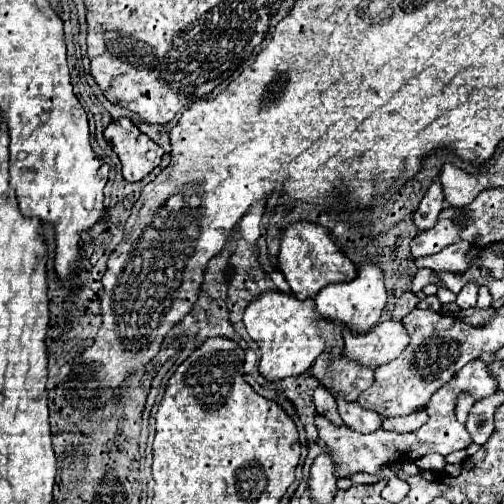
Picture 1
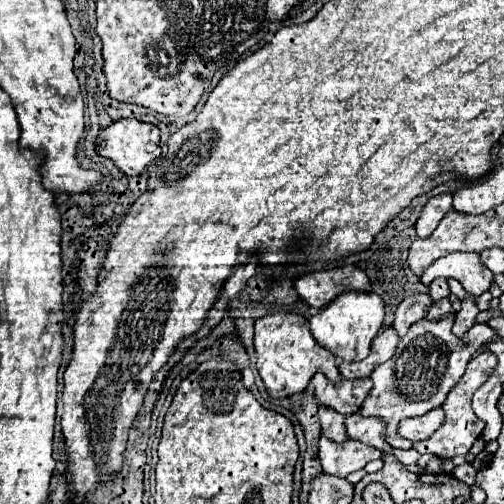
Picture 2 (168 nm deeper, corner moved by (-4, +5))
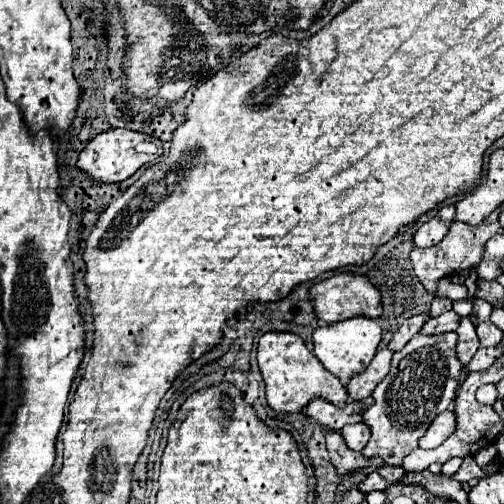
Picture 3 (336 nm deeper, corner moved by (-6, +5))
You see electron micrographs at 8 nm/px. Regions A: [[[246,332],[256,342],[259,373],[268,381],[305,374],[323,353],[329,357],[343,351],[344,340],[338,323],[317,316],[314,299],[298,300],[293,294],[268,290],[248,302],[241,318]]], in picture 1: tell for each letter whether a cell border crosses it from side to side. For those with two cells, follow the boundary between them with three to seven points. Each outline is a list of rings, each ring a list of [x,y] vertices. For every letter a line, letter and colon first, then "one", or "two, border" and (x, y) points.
A: one

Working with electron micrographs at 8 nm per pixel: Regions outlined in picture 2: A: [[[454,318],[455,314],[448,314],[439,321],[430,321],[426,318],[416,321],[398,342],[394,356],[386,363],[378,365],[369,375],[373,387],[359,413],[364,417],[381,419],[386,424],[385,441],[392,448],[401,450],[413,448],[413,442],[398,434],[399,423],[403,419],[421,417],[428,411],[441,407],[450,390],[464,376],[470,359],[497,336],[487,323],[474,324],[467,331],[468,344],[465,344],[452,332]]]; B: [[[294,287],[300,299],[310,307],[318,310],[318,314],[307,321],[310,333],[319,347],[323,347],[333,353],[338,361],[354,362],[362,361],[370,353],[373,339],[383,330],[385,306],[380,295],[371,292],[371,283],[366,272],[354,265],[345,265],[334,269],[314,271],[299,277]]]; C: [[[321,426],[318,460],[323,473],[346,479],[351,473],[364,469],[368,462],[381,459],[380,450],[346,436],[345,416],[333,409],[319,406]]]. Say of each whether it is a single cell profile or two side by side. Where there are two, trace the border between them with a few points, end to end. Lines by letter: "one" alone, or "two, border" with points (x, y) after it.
A: one
B: two, border (370, 292), (342, 292), (318, 310)
C: two, border (321, 436), (326, 436), (337, 443), (347, 439)

